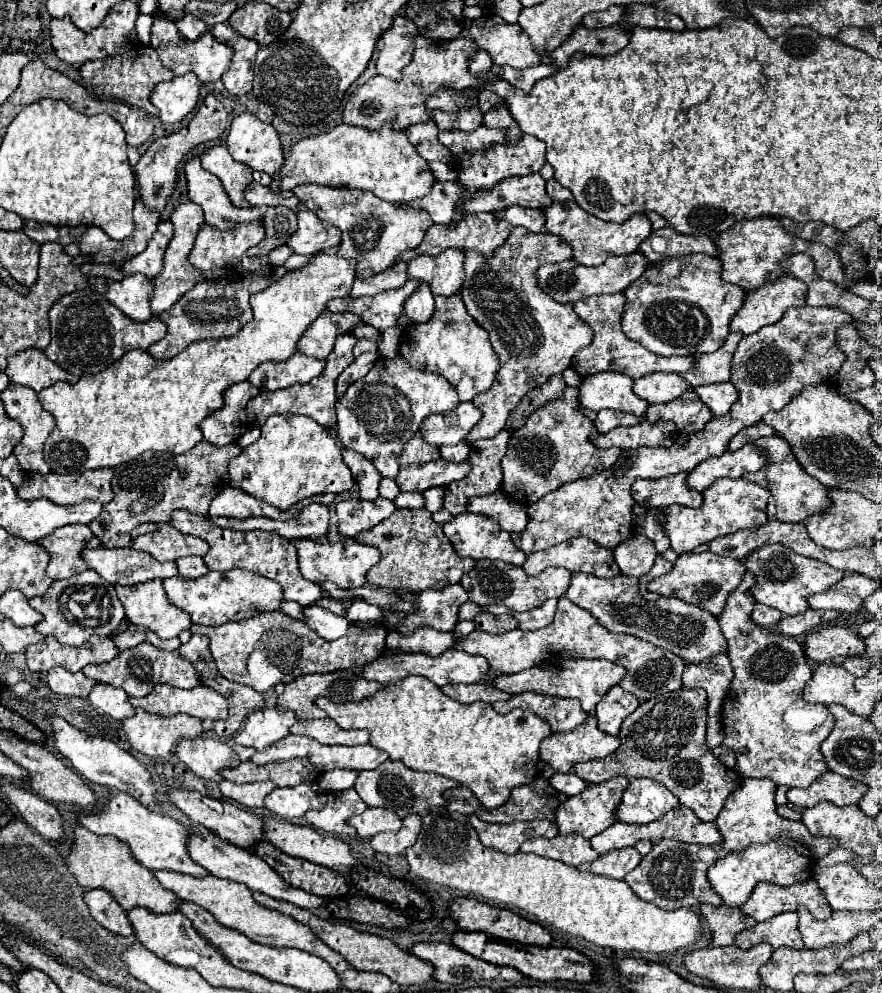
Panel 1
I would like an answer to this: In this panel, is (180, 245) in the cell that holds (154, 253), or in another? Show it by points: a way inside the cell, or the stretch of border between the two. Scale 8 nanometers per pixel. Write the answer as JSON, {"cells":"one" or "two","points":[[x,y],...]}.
{"cells":"two","points":[[153,280],[163,269],[166,249],[172,237],[174,237],[174,225],[172,225],[170,220]]}

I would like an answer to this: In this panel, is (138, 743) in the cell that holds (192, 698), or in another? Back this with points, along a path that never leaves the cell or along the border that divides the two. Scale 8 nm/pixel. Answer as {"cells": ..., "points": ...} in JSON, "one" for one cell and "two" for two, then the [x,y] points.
{"cells":"two","points":[[135,708],[145,709],[148,713],[153,713],[157,716],[186,714],[198,717],[202,721]]}

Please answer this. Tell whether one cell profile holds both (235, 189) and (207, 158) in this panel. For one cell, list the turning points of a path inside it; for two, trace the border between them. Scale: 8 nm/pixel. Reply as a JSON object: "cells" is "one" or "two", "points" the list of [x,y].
{"cells":"one","points":[[231,187],[227,182]]}

